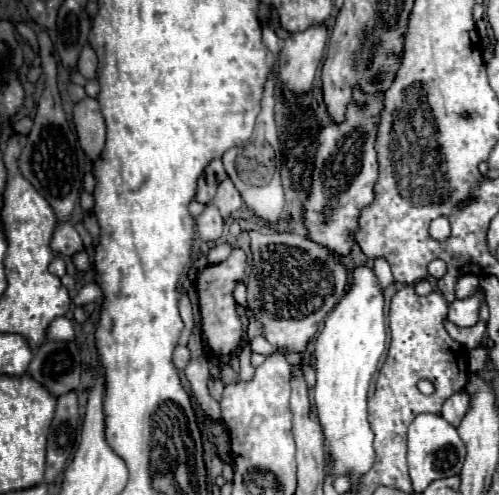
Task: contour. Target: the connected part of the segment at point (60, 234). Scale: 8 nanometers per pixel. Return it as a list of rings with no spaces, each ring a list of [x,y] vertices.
[[[66,222],[62,226],[56,226],[50,246],[52,246],[52,250],[56,250],[62,256],[74,256],[76,252],[84,250],[82,238],[78,236],[78,232],[74,230],[74,226],[70,222]]]

